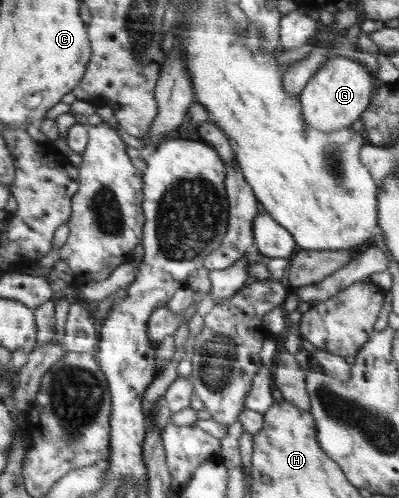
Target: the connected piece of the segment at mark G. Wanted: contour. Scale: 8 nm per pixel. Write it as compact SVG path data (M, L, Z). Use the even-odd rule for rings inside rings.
M331 55L299 93L305 124L308 128L320 131L348 128L369 107L374 90L374 81L368 67L358 65L354 58Z

